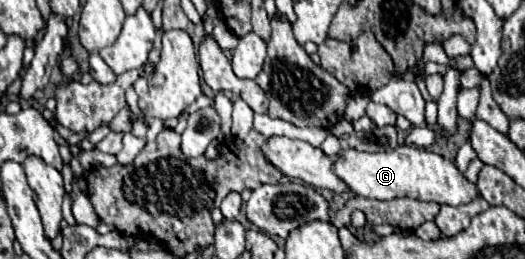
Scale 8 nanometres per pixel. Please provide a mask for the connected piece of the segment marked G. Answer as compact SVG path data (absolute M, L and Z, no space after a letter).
M346 146L338 152L338 162L334 162L332 170L356 196L362 198L394 200L406 196L424 202L460 206L480 196L476 184L468 182L452 160L414 146L398 146L392 152L382 154L368 154Z

